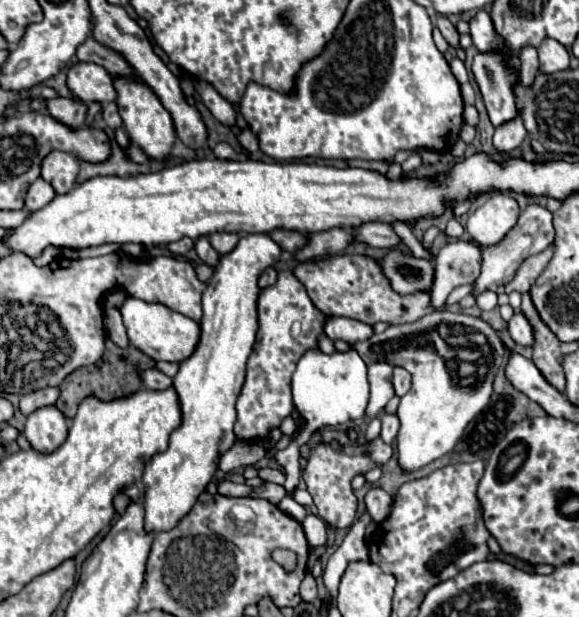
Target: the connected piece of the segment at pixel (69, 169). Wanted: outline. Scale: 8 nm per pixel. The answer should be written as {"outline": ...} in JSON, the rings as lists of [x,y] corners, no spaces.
{"outline":[[[54,150],[42,162],[42,178],[52,184],[56,194],[68,192],[76,184],[76,176],[78,176],[78,160],[68,152]]]}

